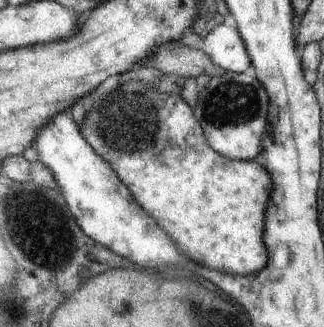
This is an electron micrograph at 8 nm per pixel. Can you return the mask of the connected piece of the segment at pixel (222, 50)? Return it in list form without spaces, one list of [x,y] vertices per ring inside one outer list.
[[[218,25],[202,40],[202,52],[223,71],[250,71],[250,59],[235,27]]]

